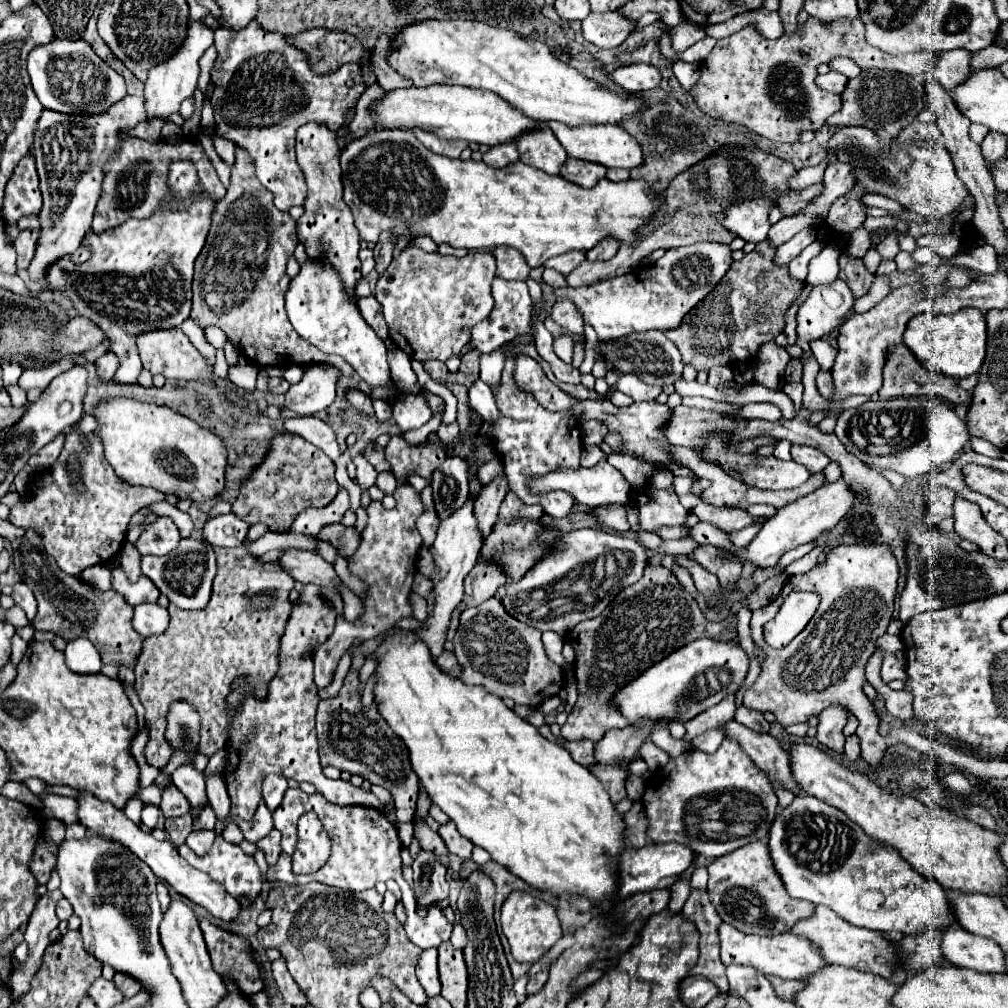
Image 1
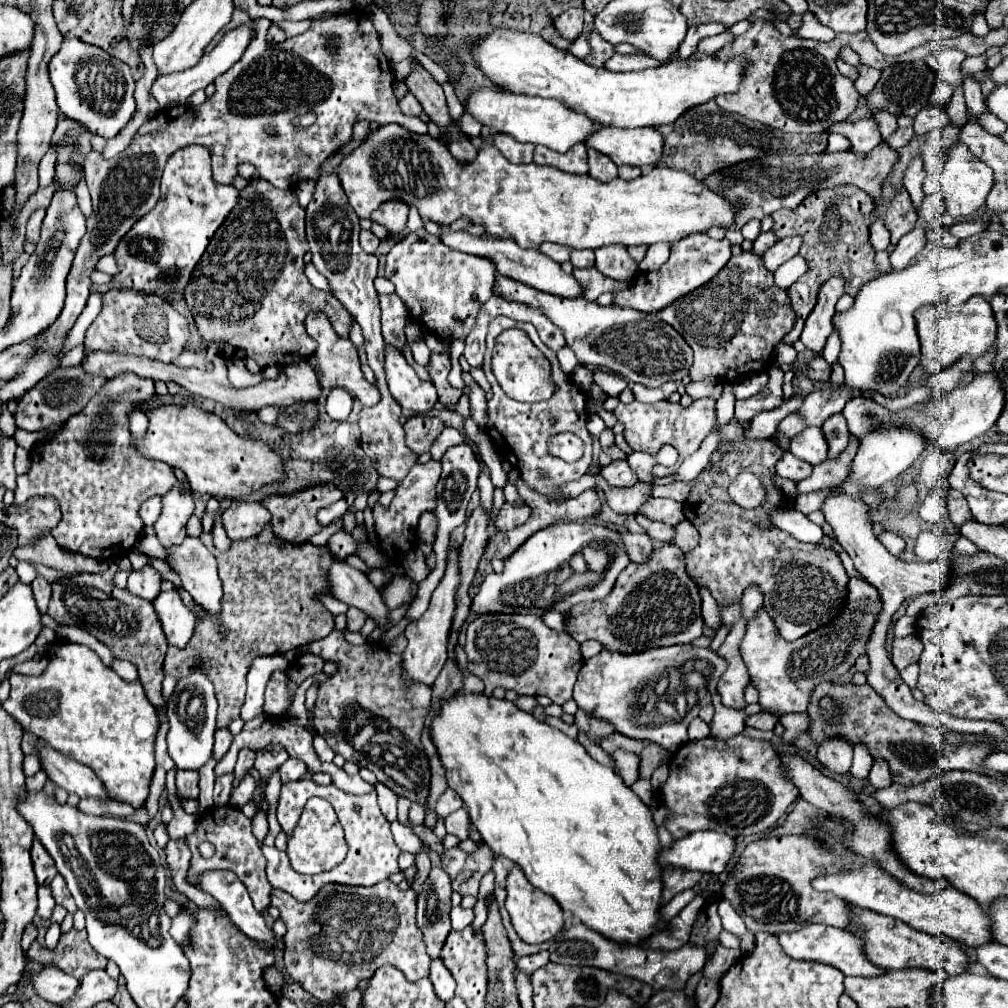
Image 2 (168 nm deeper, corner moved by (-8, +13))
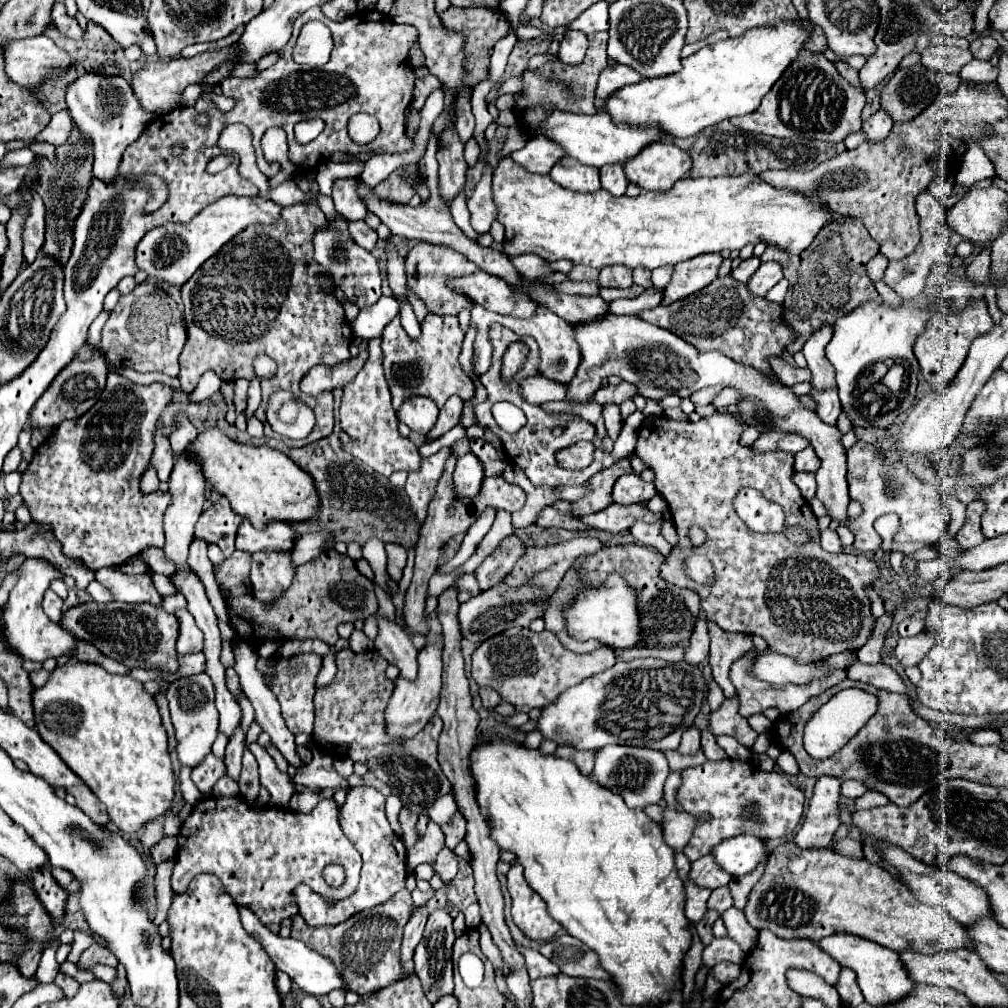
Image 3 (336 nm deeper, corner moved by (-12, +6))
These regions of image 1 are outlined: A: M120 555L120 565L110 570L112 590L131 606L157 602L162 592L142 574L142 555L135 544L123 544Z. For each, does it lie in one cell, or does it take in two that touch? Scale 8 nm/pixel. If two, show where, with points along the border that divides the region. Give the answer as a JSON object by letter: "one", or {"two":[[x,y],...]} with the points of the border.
{"A":{"two":[[120,564],[122,571],[132,581],[142,574]]}}

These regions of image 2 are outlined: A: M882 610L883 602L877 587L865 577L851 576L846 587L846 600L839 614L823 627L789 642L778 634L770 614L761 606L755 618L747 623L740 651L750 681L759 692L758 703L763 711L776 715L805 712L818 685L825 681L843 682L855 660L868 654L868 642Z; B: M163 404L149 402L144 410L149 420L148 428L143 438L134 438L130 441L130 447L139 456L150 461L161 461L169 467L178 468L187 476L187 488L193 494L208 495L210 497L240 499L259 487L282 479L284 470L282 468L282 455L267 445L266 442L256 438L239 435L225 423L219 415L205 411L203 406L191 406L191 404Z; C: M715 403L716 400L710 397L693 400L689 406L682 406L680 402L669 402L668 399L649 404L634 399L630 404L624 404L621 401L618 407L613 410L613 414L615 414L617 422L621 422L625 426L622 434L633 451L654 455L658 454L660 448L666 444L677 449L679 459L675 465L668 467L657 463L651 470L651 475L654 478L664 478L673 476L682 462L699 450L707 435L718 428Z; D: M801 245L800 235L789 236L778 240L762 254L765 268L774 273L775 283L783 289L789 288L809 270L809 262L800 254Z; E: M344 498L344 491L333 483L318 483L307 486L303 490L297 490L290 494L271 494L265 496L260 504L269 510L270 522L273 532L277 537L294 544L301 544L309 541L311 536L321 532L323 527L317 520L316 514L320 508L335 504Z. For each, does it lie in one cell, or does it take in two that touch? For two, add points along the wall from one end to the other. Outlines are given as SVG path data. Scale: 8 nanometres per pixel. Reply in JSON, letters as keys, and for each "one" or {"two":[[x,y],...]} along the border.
{"A":"one","B":"one","C":"one","D":{"two":[[799,253],[784,261],[773,272]]},"E":"one"}

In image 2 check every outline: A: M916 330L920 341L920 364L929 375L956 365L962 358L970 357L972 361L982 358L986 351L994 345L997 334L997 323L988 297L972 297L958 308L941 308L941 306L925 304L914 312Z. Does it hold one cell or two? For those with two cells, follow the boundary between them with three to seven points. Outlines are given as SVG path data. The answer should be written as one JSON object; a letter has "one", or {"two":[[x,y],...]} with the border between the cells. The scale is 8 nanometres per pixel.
{"A":"one"}

